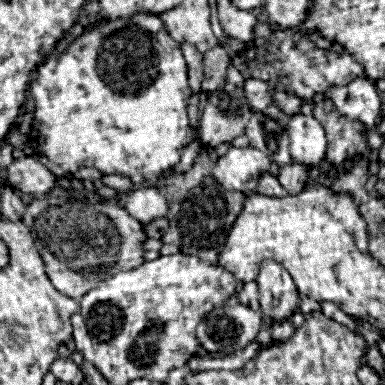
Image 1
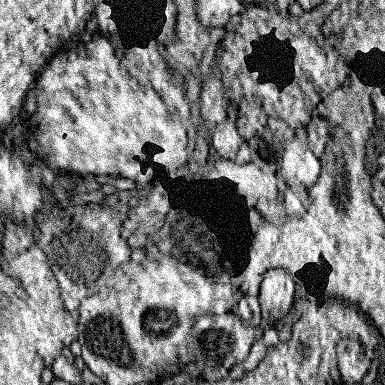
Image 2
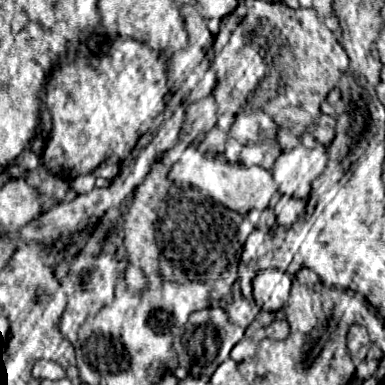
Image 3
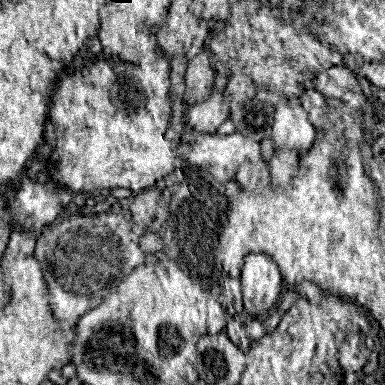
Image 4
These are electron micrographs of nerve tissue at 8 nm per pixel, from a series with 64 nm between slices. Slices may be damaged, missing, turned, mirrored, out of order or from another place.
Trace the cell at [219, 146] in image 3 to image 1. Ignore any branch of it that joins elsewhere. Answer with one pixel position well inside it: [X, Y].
[226, 116]

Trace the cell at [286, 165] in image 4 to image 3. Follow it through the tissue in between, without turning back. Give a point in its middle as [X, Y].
[289, 213]

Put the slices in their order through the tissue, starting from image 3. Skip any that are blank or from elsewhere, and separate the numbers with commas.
3, 2, 4, 1

